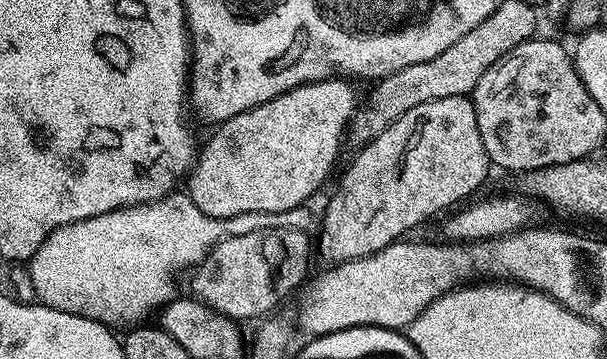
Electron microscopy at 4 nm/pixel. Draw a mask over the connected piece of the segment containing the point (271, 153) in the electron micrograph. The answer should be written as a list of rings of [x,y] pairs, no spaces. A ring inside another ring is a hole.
[[[345,77],[304,83],[263,105],[255,105],[226,123],[220,124],[209,140],[204,140],[192,171],[187,176],[187,194],[203,213],[216,219],[239,213],[283,213],[308,204],[309,198],[324,185],[341,155],[341,142],[347,139],[349,124],[359,110],[357,91]]]

